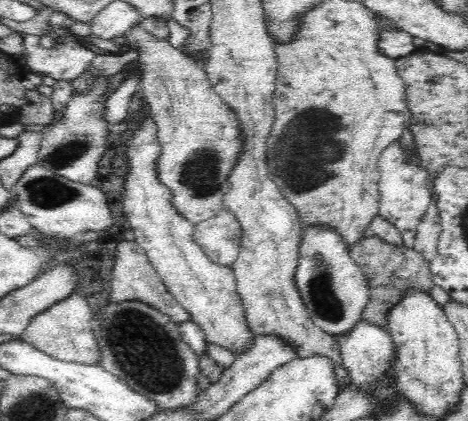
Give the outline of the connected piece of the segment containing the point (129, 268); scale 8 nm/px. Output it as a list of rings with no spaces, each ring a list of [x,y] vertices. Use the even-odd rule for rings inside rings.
[[[123,240],[117,244],[115,264],[112,268],[111,304],[123,301],[141,301],[157,311],[169,316],[171,321],[181,325],[190,319],[189,312],[185,310],[171,295],[161,276],[149,261],[147,254],[137,245],[135,240]]]

